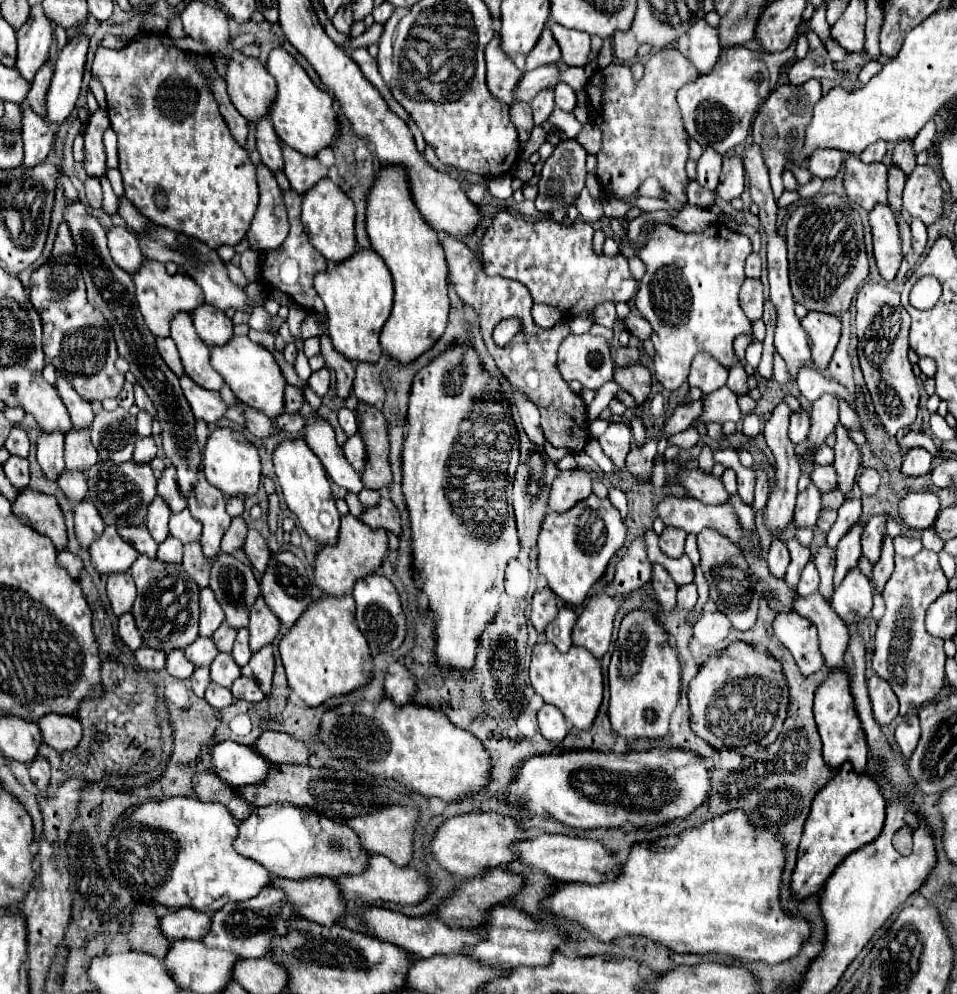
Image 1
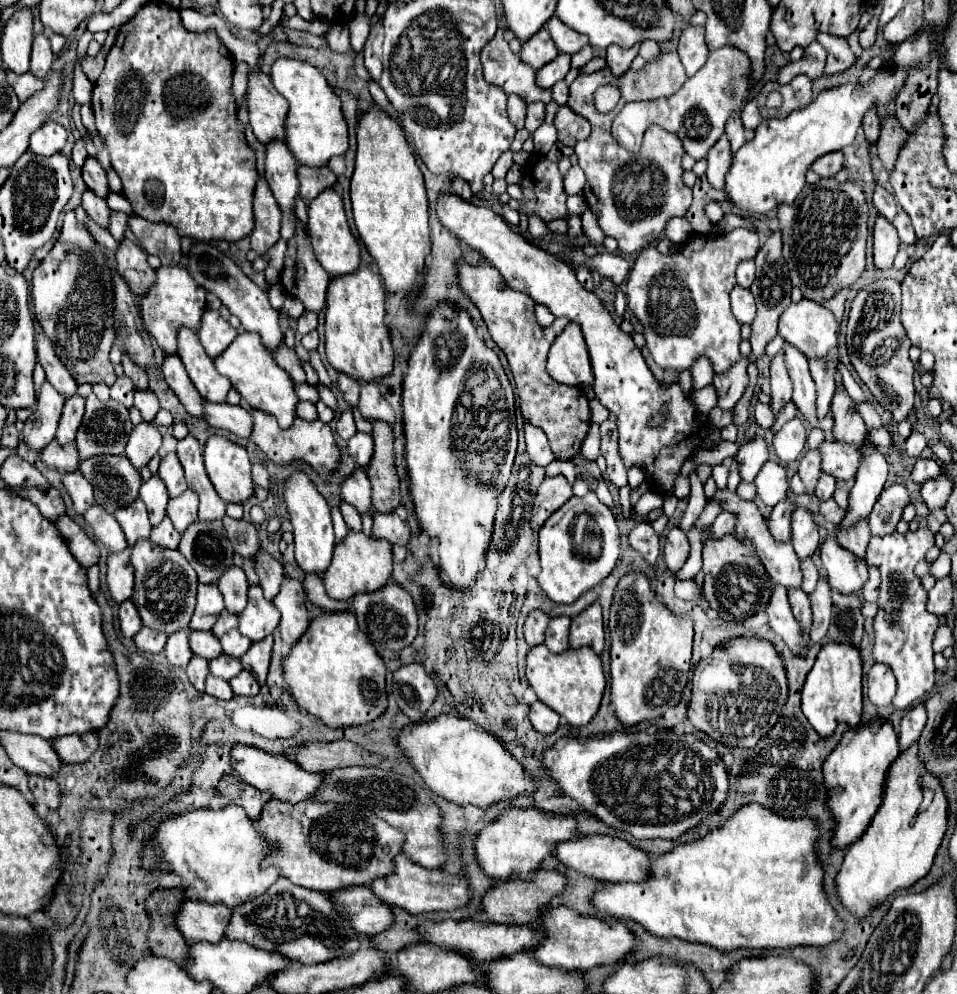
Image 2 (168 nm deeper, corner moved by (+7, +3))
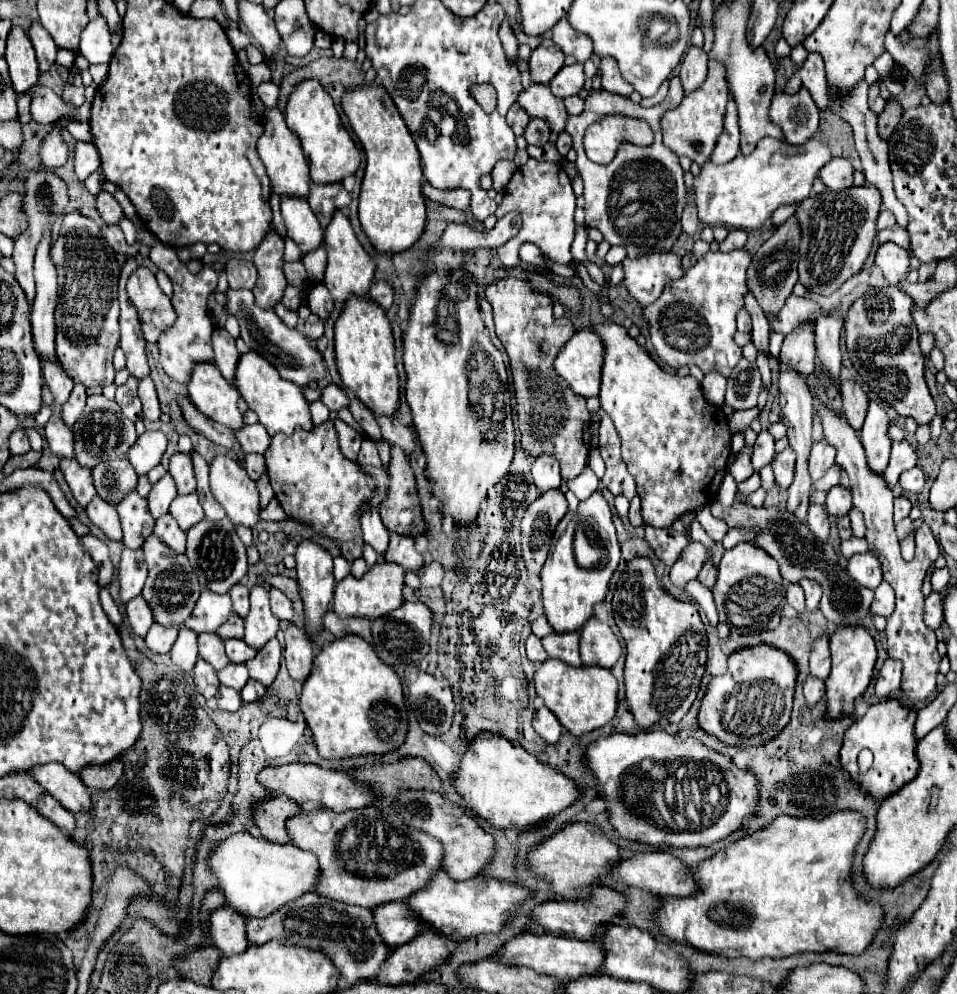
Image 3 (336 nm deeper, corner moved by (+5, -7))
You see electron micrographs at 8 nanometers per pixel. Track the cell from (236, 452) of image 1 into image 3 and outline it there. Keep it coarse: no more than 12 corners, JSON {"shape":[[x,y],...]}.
{"shape":[[228,456],[210,462],[210,488],[234,524],[258,522],[258,490]]}

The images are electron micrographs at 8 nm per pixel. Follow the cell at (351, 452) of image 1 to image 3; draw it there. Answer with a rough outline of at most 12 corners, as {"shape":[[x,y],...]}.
{"shape":[[370,440],[362,442],[356,462],[366,466],[382,468],[378,450]]}

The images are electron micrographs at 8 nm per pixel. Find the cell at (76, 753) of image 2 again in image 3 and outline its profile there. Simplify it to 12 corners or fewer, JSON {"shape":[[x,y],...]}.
{"shape":[[122,762],[84,766],[78,776],[90,788],[112,788]]}

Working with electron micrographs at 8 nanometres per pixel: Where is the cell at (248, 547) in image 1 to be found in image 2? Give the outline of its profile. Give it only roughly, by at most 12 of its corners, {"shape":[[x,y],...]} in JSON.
{"shape":[[266,550],[256,554],[256,574],[266,600],[274,600],[284,566]]}

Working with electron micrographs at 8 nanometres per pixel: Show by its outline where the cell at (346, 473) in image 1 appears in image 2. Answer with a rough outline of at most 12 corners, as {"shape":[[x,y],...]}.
{"shape":[[364,470],[348,476],[344,502],[374,516],[372,488]]}

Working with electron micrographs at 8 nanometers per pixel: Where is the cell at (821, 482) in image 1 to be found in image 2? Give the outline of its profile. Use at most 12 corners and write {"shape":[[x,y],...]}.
{"shape":[[822,472],[814,490],[818,500],[830,500],[836,478]]}

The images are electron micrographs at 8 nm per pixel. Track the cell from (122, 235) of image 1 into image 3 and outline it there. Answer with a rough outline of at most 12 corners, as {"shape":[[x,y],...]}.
{"shape":[[138,266],[128,296],[148,342],[172,326],[176,312],[154,274]]}

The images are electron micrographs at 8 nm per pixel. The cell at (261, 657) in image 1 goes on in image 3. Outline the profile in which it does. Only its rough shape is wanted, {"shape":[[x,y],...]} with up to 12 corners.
{"shape":[[276,638],[246,662],[250,678],[274,682],[282,648]]}

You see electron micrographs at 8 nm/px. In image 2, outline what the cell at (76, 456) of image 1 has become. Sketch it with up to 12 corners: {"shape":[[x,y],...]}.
{"shape":[[68,396],[64,402],[56,440],[74,442],[84,398]]}

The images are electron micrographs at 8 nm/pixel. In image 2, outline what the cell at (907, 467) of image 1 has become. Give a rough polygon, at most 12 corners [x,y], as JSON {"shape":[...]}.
{"shape":[[914,430],[906,440],[906,454],[918,458],[926,436]]}

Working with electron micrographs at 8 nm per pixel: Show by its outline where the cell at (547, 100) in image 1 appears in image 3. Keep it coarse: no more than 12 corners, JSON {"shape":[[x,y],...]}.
{"shape":[[532,118],[524,132],[526,142],[544,146],[550,128],[542,118]]}

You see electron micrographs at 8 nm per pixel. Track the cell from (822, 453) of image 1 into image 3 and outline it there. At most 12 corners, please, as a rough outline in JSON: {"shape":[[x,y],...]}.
{"shape":[[834,464],[812,488],[830,490],[840,482],[842,468]]}

